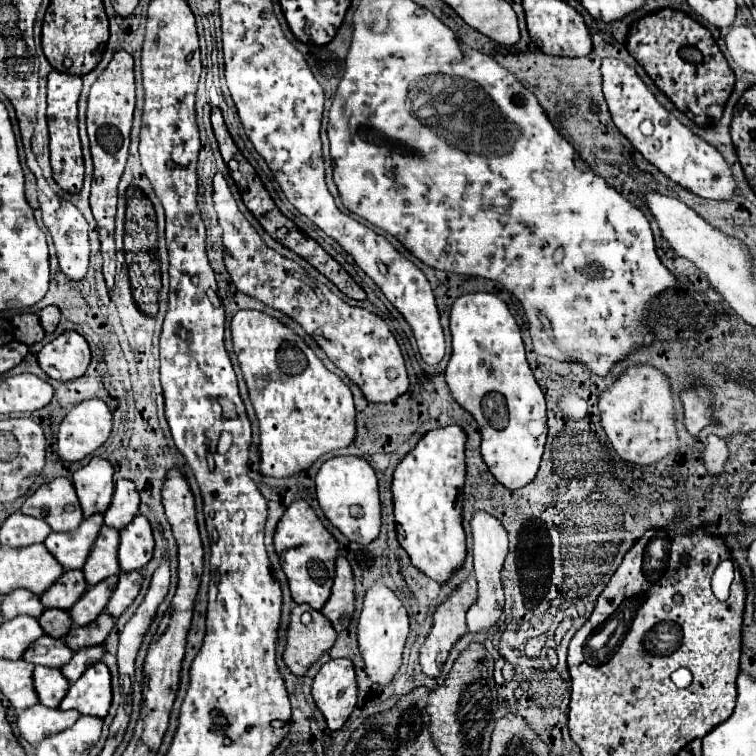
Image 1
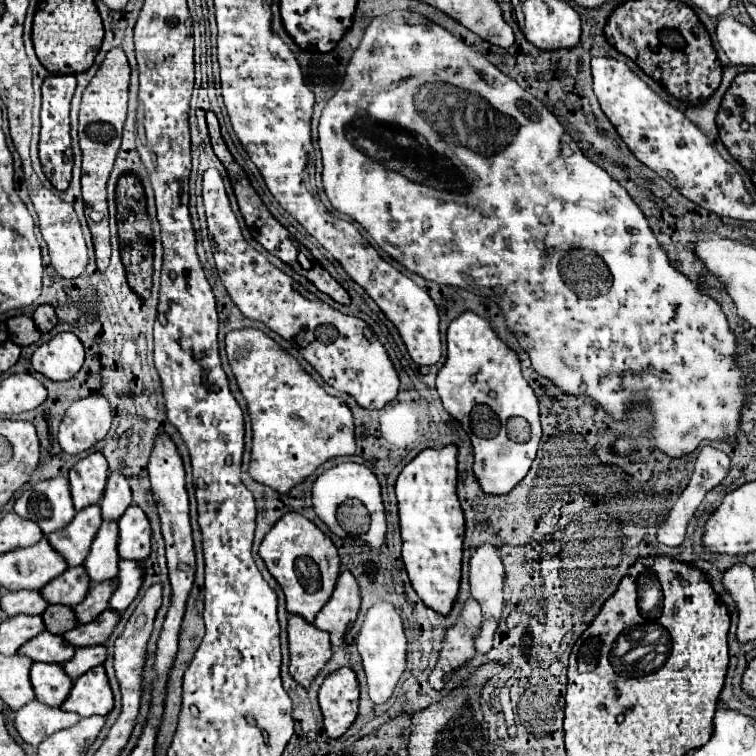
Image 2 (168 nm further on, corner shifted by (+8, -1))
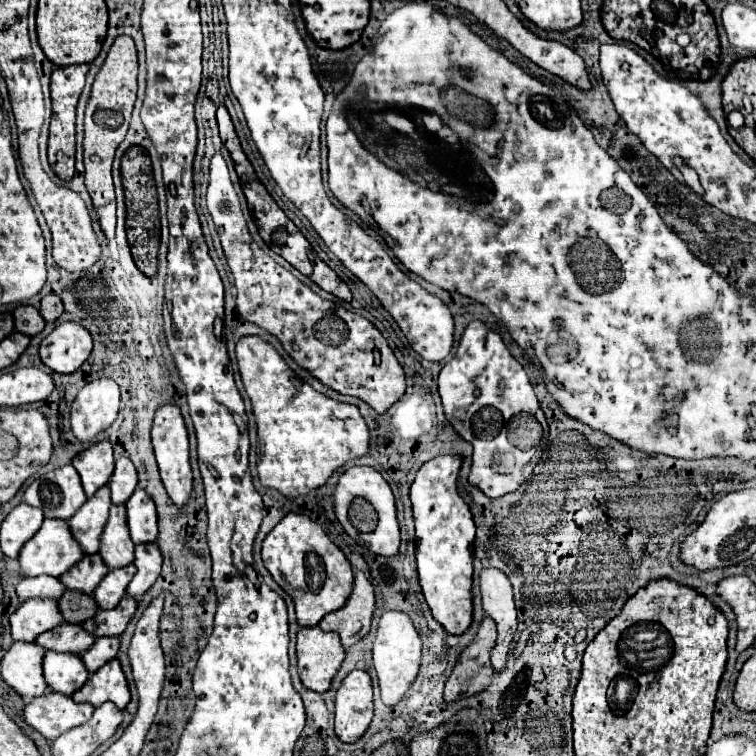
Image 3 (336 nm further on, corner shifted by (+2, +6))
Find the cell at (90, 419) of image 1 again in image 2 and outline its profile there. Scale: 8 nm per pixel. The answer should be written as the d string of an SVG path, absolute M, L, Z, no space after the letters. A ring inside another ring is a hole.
M91 394L73 402L59 426L59 444L67 454L81 454L95 446L111 428L111 406L105 396Z

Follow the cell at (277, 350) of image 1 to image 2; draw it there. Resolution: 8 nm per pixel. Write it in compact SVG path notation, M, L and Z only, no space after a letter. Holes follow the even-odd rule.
M255 328L233 330L225 342L231 370L251 416L253 450L249 476L255 482L287 494L327 460L355 454L351 410L341 398L325 394L293 356Z

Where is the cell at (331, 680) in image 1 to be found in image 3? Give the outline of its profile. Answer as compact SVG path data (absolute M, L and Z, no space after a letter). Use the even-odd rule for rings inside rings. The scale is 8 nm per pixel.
M351 671L335 695L335 733L341 741L357 741L373 717L371 677L365 671Z

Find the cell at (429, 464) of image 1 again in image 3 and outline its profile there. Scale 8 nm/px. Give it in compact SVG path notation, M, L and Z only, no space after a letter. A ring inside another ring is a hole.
M437 455L421 465L411 485L409 497L415 519L415 555L419 585L433 617L453 635L461 635L471 625L473 599L473 539L475 525L469 505L457 491L459 455Z

